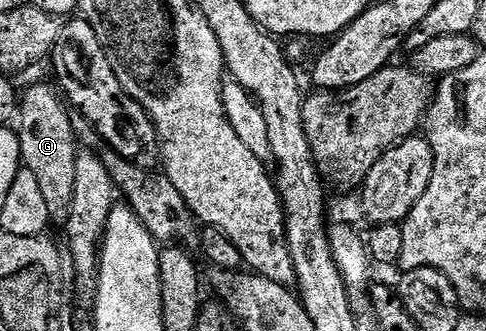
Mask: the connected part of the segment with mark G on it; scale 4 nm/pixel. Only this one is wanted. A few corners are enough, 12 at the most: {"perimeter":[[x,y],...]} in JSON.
{"perimeter":[[55,85],[18,102],[20,161],[53,223],[74,204],[72,114]]}

